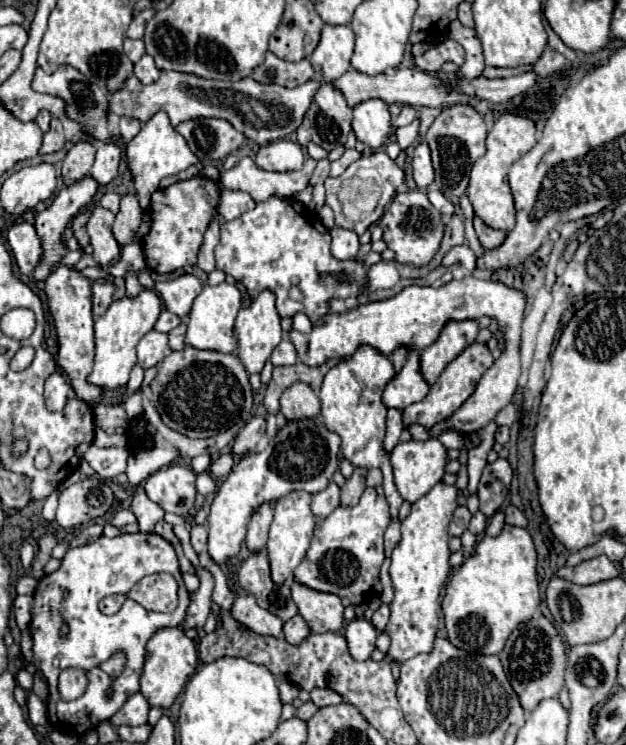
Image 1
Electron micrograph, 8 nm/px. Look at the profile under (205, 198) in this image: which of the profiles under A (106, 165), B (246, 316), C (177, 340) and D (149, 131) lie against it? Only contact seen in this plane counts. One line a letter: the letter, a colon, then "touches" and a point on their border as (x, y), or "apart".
A: apart
B: apart
C: apart
D: touches (150, 199)

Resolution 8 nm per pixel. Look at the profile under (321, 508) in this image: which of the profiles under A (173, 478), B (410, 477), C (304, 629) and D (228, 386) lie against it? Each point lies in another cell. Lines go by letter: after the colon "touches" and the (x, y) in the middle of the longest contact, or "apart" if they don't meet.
A: apart
B: apart
C: apart
D: apart

